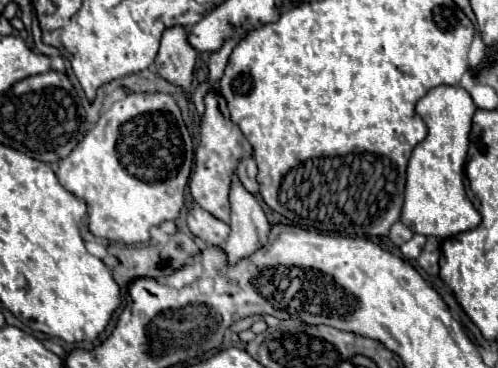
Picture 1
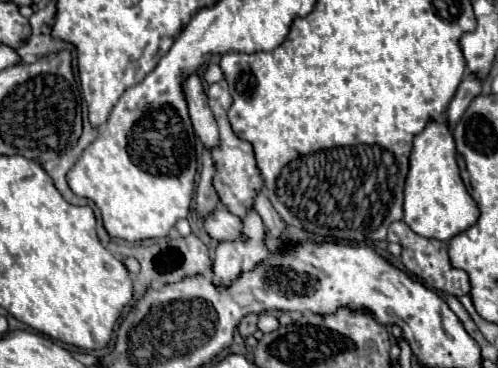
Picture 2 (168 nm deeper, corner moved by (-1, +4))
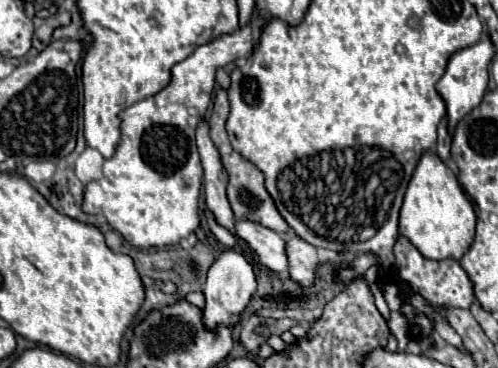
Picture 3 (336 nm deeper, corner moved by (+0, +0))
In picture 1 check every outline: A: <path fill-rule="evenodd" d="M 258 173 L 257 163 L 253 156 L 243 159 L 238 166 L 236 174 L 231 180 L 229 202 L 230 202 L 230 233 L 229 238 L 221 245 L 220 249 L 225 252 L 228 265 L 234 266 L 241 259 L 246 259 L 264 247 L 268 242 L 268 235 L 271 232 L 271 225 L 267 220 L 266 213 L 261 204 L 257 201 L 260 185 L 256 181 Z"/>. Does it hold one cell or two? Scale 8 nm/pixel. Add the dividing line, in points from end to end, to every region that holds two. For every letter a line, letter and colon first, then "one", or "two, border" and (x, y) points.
A: two, border (235, 174), (238, 176), (238, 180), (256, 198)

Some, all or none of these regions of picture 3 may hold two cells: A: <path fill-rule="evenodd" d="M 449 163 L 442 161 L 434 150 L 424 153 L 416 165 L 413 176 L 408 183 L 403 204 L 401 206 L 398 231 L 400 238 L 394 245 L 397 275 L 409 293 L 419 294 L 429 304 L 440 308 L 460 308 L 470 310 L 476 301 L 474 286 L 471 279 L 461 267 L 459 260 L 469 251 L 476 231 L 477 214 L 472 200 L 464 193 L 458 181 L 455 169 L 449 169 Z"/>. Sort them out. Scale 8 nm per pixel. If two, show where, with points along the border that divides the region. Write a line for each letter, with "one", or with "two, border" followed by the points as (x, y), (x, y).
A: two, border (400, 236), (405, 237), (424, 258), (434, 260), (454, 258), (458, 261)

